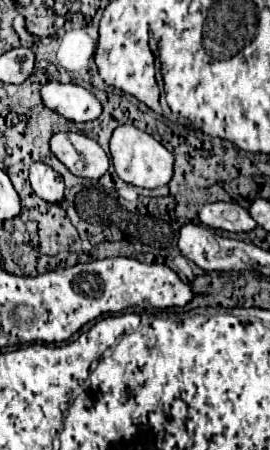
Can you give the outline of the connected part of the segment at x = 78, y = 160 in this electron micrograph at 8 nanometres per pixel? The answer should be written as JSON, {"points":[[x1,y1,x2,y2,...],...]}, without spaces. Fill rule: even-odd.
{"points":[[59,132,51,138,51,152,75,174,83,178,101,178,109,168,105,150,91,138,77,132]]}

